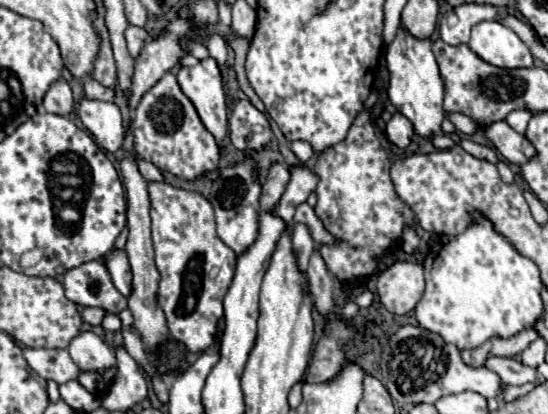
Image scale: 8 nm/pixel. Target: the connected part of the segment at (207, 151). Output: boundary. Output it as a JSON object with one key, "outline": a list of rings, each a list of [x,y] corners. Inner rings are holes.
{"outline":[[[170,72],[142,96],[138,108],[134,110],[132,136],[134,150],[140,158],[182,180],[200,180],[206,172],[216,170],[220,164],[220,148],[216,138],[212,138],[208,128],[202,124],[190,98],[180,90],[176,76]]]}

